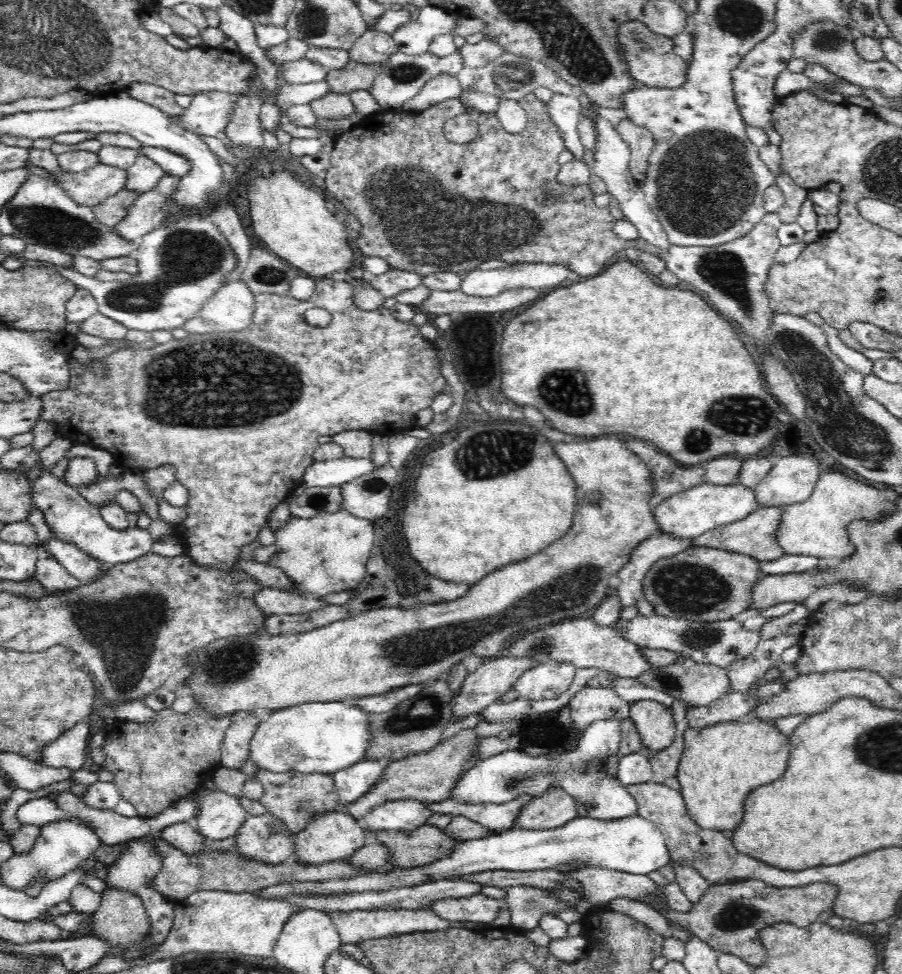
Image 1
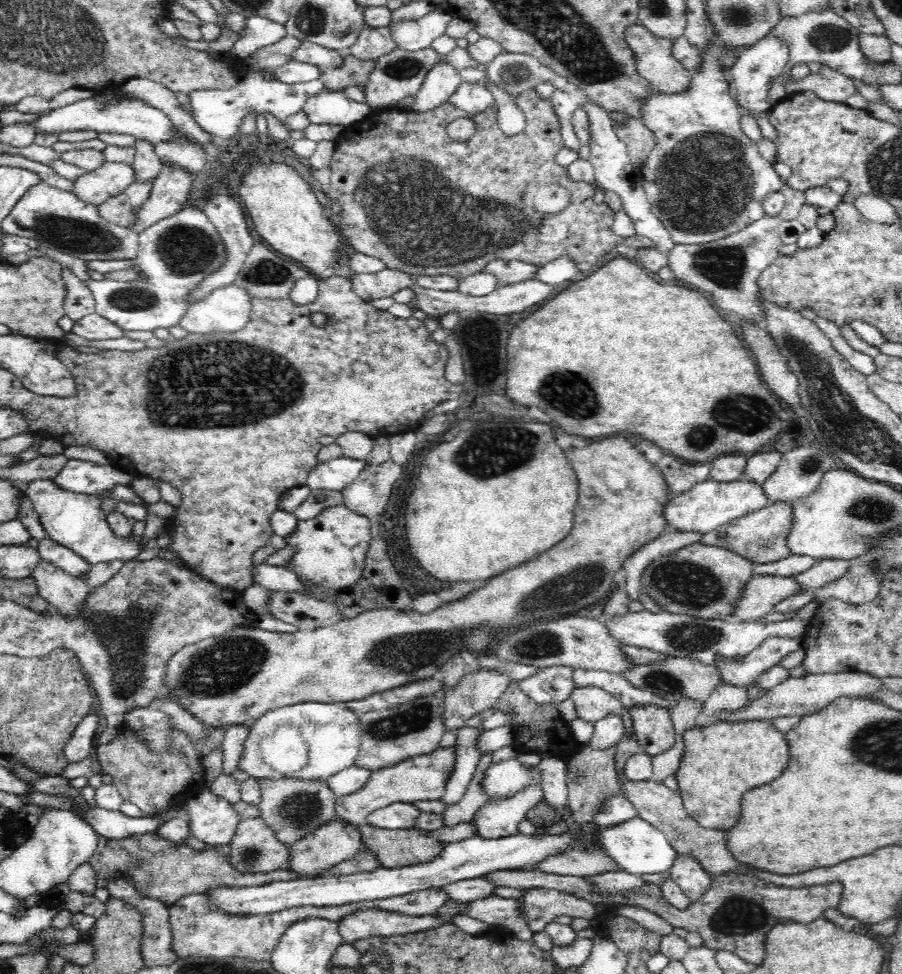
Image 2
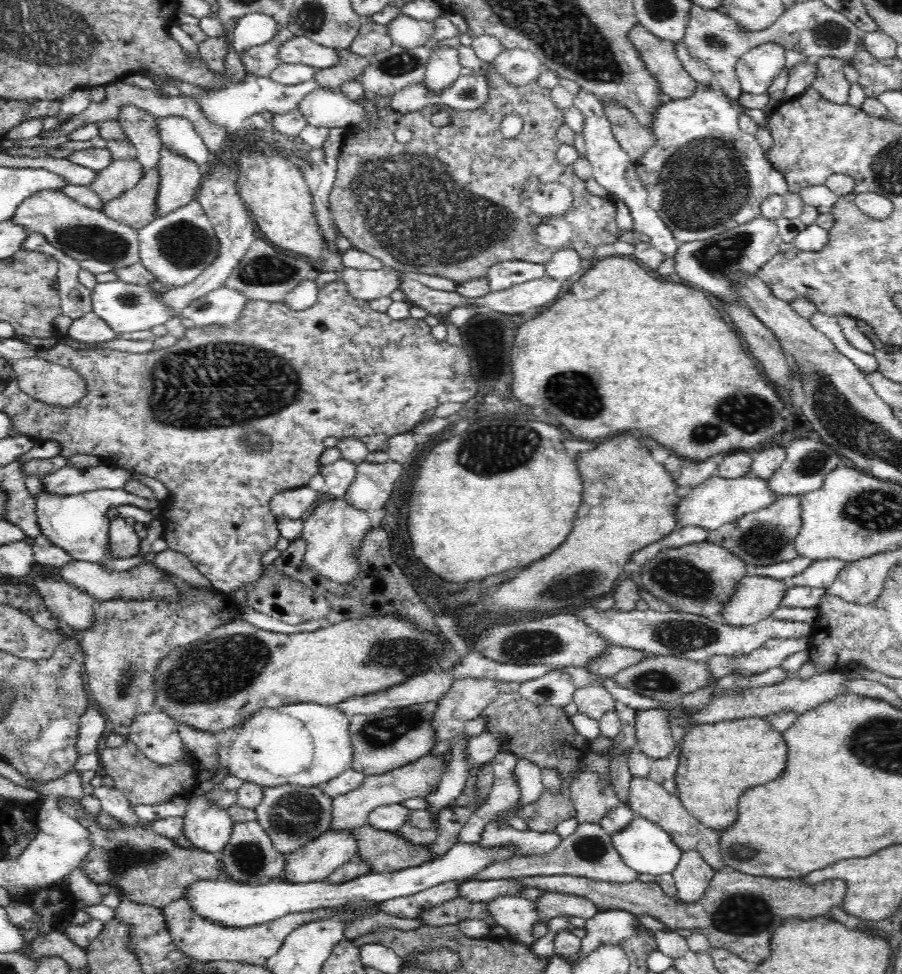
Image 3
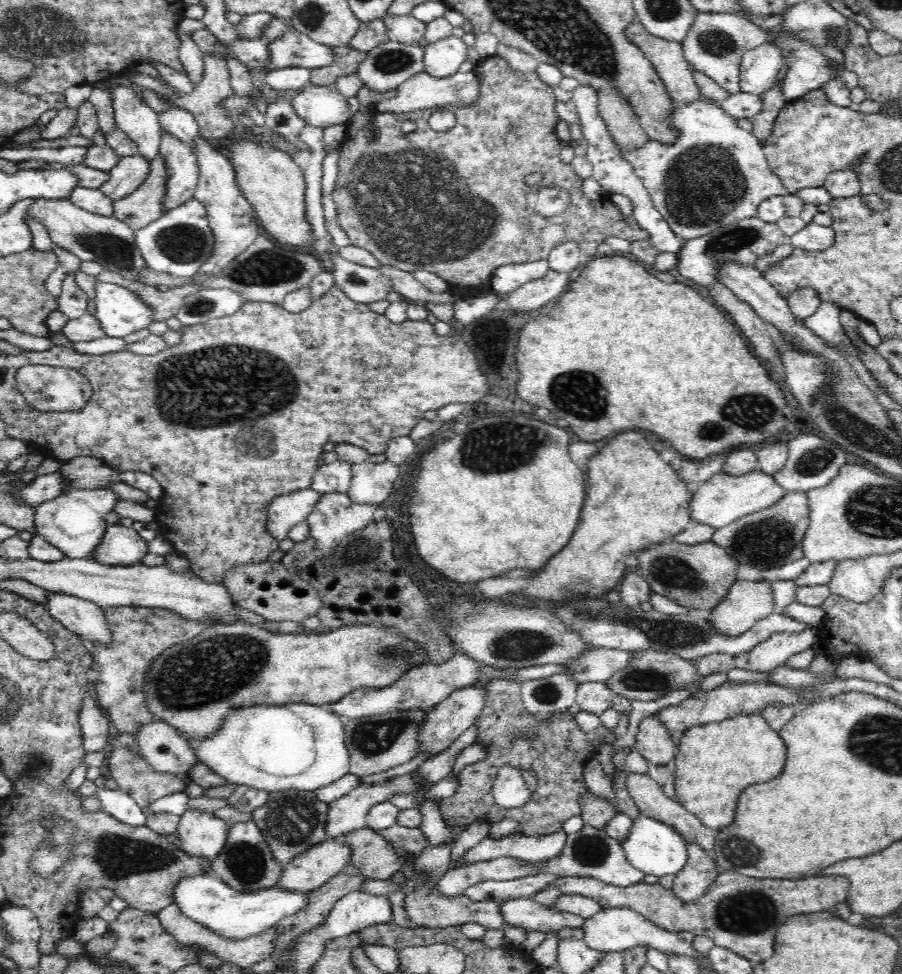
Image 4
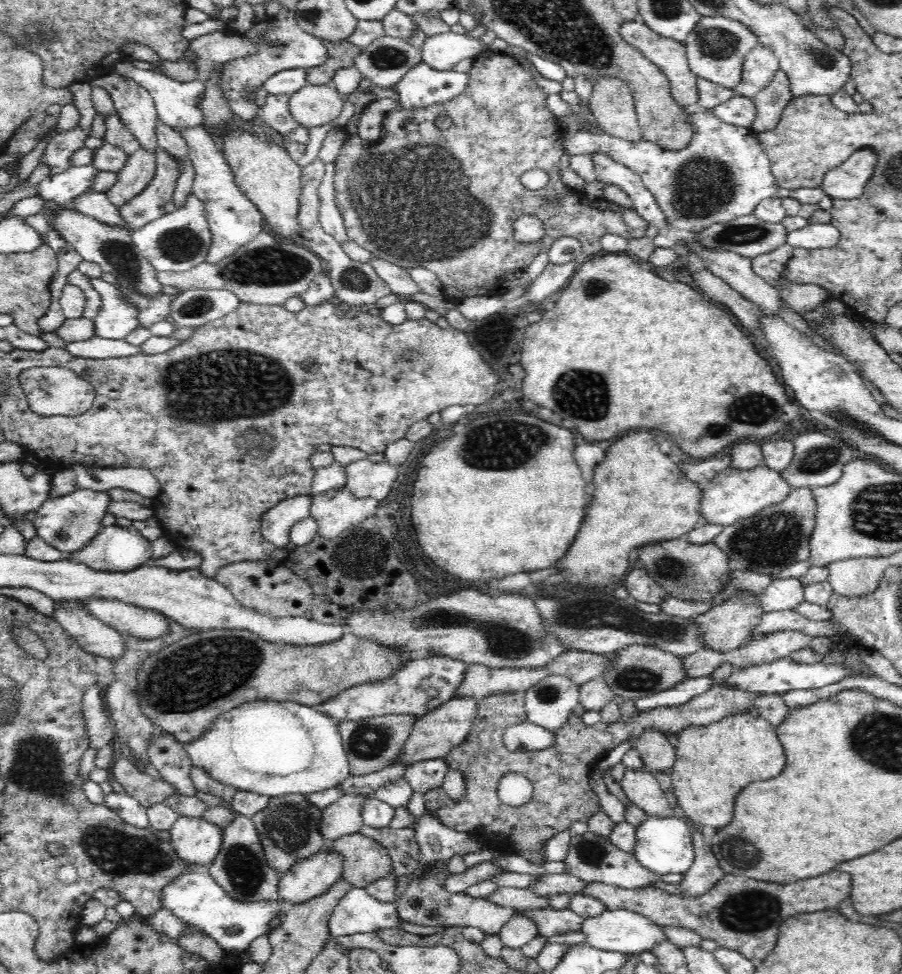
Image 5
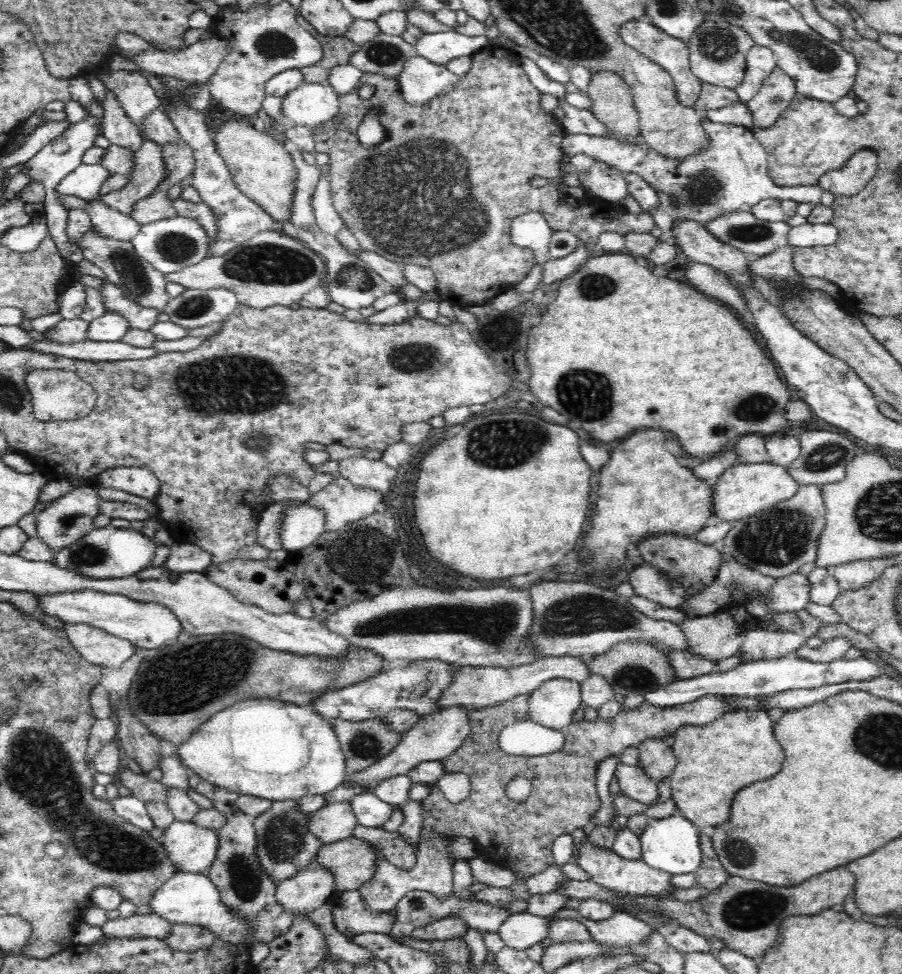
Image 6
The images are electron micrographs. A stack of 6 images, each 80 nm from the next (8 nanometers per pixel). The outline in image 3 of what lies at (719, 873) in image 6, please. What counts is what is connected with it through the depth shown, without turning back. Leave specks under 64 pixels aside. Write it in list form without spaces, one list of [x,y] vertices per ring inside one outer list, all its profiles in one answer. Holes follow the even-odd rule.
[[[696,850],[681,854],[674,876],[677,896],[684,903],[698,902],[715,876],[715,871]]]

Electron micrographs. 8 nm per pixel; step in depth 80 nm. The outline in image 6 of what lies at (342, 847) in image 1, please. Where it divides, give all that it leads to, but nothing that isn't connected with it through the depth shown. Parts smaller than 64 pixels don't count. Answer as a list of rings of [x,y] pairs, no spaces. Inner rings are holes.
[[[316,860],[306,870],[280,882],[276,890],[276,901],[288,913],[308,913],[331,901],[336,895],[334,874]]]

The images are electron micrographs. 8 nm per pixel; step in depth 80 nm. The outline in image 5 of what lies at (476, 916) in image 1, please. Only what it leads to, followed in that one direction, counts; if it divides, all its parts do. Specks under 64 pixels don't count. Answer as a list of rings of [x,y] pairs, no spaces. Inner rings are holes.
[[[568,908],[515,909],[513,914],[531,918],[536,923],[539,934],[546,938],[568,931],[580,931],[583,925],[582,916]]]

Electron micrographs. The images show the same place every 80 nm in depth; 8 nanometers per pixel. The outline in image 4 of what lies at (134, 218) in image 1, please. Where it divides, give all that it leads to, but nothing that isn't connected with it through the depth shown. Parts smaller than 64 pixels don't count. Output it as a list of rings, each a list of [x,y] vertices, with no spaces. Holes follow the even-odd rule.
[[[162,131],[160,140],[159,154],[168,171],[163,203],[166,208],[173,209],[194,198],[200,167],[194,150],[178,137]]]

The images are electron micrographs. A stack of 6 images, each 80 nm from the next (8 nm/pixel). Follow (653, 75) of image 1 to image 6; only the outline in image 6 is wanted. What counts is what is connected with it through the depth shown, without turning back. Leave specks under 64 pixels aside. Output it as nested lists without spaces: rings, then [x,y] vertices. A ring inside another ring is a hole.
[[[647,19],[625,22],[622,24],[619,33],[628,46],[635,48],[672,75],[676,96],[682,105],[687,107],[695,106],[703,82],[691,71],[689,46],[686,41],[668,36],[662,29],[648,22]]]

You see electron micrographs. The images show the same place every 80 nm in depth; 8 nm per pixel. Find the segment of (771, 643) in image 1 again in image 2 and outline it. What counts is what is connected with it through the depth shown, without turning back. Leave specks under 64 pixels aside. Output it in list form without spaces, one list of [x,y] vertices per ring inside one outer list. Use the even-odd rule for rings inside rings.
[[[770,637],[750,654],[736,660],[718,658],[715,666],[720,669],[723,682],[746,688],[768,669],[780,665],[786,655],[799,648],[803,648],[803,637]]]

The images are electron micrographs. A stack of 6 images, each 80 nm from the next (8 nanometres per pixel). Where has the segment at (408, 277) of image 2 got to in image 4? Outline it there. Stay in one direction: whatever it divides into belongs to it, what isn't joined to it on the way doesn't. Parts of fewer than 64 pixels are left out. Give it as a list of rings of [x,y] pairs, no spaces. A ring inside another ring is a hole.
[[[330,241],[327,252],[333,255],[334,285],[340,287],[351,301],[368,304],[385,299],[392,291],[392,281],[380,269],[360,266],[339,255],[339,248]]]

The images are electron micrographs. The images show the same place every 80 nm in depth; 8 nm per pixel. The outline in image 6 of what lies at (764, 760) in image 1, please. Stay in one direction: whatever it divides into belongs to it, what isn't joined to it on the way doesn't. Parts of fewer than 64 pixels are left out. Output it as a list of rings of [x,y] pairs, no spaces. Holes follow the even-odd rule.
[[[736,709],[710,724],[686,725],[675,732],[672,750],[677,765],[669,777],[671,796],[684,818],[696,827],[725,824],[730,820],[730,806],[740,788],[780,772],[784,752],[775,737],[774,724],[764,710]]]

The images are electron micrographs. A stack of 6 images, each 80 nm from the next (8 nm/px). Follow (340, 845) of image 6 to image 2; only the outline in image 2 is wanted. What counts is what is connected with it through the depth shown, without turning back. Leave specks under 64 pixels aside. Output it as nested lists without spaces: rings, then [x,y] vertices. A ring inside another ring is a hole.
[[[362,824],[359,829],[363,845],[380,859],[382,868],[402,868],[434,860],[445,850],[446,844],[437,834],[412,829],[380,829]]]

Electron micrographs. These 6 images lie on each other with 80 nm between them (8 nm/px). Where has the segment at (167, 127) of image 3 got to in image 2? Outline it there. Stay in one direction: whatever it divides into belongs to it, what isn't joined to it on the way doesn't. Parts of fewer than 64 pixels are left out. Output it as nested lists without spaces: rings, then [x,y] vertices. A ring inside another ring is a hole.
[[[177,127],[178,137],[168,142],[160,142],[154,145],[159,159],[168,166],[179,166],[186,172],[196,176],[208,162],[209,156],[204,151],[204,144],[197,142],[195,138],[184,133]]]

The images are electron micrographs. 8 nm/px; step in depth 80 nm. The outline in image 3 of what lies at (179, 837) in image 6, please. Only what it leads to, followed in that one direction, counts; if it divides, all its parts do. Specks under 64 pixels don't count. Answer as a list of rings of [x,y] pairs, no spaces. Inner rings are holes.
[[[194,795],[189,797],[188,810],[185,812],[183,834],[191,841],[192,848],[204,850],[211,854],[222,854],[224,848],[230,843],[235,823],[227,814],[227,810],[215,806],[208,801],[206,795]]]

